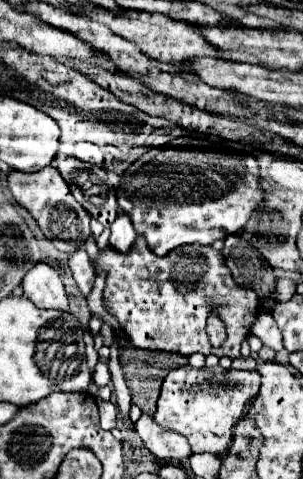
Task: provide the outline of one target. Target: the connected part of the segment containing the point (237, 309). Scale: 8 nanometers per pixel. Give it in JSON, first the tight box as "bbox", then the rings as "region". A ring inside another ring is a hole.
{"bbox":[95,236,259,358],"region":[[[137,236],[137,238],[135,238],[135,242],[133,242],[133,248],[131,248],[129,252],[117,252],[117,250],[115,250],[115,248],[111,248],[111,246],[103,248],[103,250],[99,252],[97,260],[95,260],[95,268],[97,268],[97,270],[107,270],[103,298],[105,298],[107,306],[109,306],[109,312],[117,318],[119,326],[125,330],[125,334],[129,336],[129,340],[131,340],[131,342],[133,342],[133,346],[137,346],[137,348],[167,350],[167,352],[179,352],[179,354],[185,354],[185,356],[189,356],[189,354],[193,354],[193,352],[201,352],[201,354],[205,354],[205,356],[207,356],[207,354],[215,354],[215,356],[231,356],[231,358],[237,358],[237,356],[239,356],[241,342],[243,342],[243,338],[249,334],[249,328],[251,328],[251,324],[253,324],[253,320],[255,320],[255,312],[257,312],[257,308],[259,308],[259,296],[257,296],[251,288],[245,288],[245,286],[241,288],[241,286],[237,286],[237,284],[235,284],[233,276],[229,274],[229,268],[225,266],[225,258],[223,258],[215,248],[211,248],[211,246],[183,246],[181,250],[175,250],[173,254],[167,254],[165,258],[161,258],[161,256],[155,256],[155,254],[149,250],[149,246],[147,246],[145,238]],[[211,308],[219,310],[221,320],[225,322],[225,328],[227,328],[227,340],[225,340],[219,348],[213,348],[213,346],[209,344],[209,336],[207,336],[207,318],[209,318]]]}

